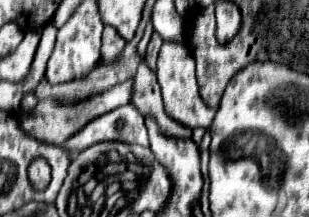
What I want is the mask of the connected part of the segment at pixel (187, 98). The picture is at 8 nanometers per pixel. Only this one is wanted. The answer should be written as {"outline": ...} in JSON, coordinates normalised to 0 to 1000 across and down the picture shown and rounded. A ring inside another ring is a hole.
{"outline":[[[528,194],[515,267],[508,267],[508,350],[515,350],[521,424],[534,452],[534,507],[547,507],[547,525],[560,525],[560,544],[573,544],[579,562],[599,562],[599,581],[676,590],[702,498],[663,488],[644,442],[638,378],[631,378],[631,276],[618,230],[573,194]]]}

